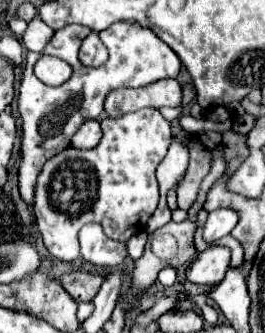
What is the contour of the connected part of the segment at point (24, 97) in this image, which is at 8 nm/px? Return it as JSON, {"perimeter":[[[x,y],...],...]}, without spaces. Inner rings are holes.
{"perimeter":[[[119,21],[99,33],[99,39],[103,41],[103,45],[107,45],[107,51],[109,51],[109,59],[101,67],[87,67],[79,61],[79,47],[87,35],[89,35],[89,29],[83,25],[67,25],[55,31],[53,39],[47,43],[47,47],[41,53],[27,55],[27,63],[25,63],[25,71],[19,87],[19,111],[23,117],[23,145],[21,145],[23,161],[19,167],[19,189],[21,189],[21,197],[29,205],[33,205],[35,177],[39,175],[43,161],[63,151],[71,143],[71,137],[75,135],[75,131],[81,127],[85,119],[99,119],[109,91],[115,91],[121,87],[131,87],[131,89],[143,87],[159,79],[177,77],[179,73],[181,61],[177,53],[167,43],[163,43],[149,27],[143,27],[135,21],[133,23]],[[43,55],[65,59],[73,67],[71,79],[59,87],[49,87],[41,83],[35,77],[33,67],[35,67],[35,61],[39,61]]]}

